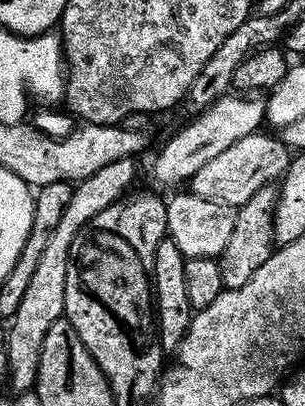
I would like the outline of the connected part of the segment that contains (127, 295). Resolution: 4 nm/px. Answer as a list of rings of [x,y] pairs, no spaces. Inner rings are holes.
[[[111,228],[87,229],[95,232],[95,236],[82,233],[77,239],[67,272],[67,284],[75,284],[87,298],[99,304],[107,316],[111,316],[115,326],[119,320],[119,324],[125,328],[141,326],[143,330],[155,330],[153,272],[143,270],[153,268],[153,265],[143,262],[137,246],[121,232]]]

